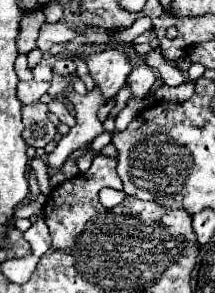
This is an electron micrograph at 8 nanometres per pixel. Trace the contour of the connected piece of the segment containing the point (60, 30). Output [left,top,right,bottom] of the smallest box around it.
[37,21,77,54]

